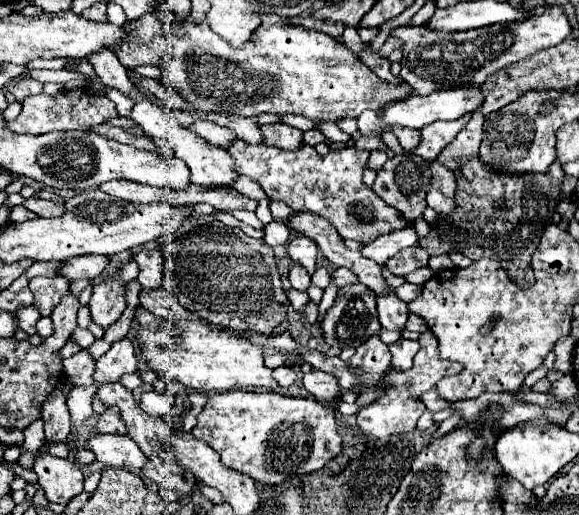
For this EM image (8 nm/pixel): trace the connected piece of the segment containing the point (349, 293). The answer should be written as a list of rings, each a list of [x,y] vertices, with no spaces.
[[[362,282],[342,286],[322,324],[326,344],[338,348],[358,348],[360,344],[364,344],[364,340],[374,336],[378,330],[380,330],[380,322],[376,312],[376,294],[368,290],[368,286],[364,286]]]

